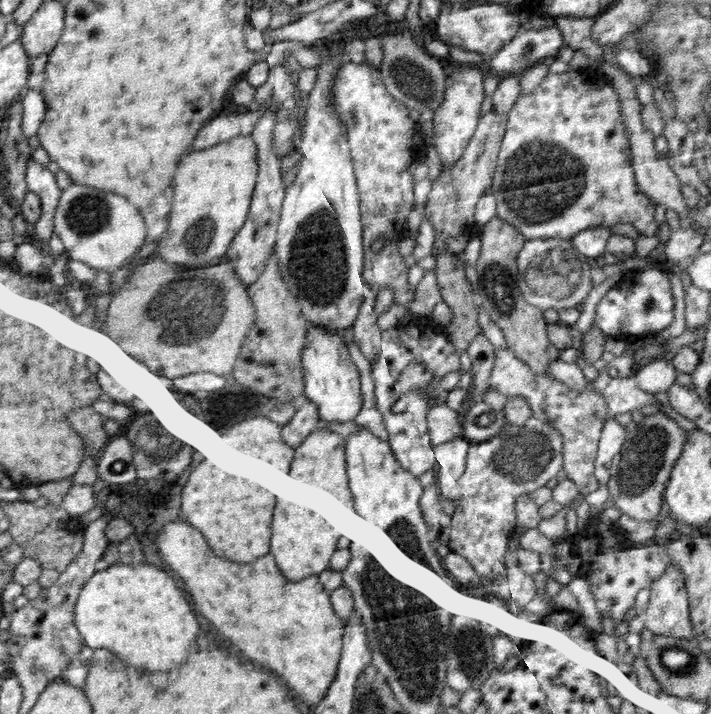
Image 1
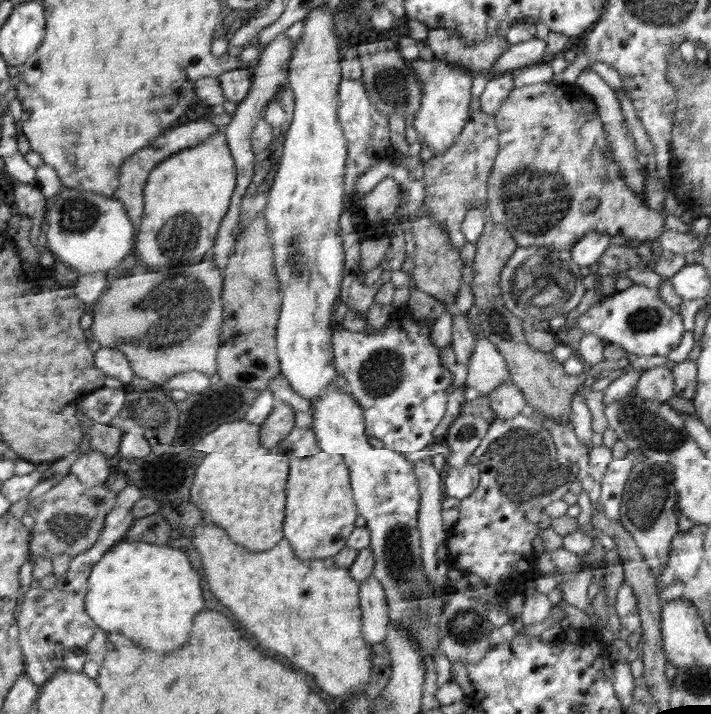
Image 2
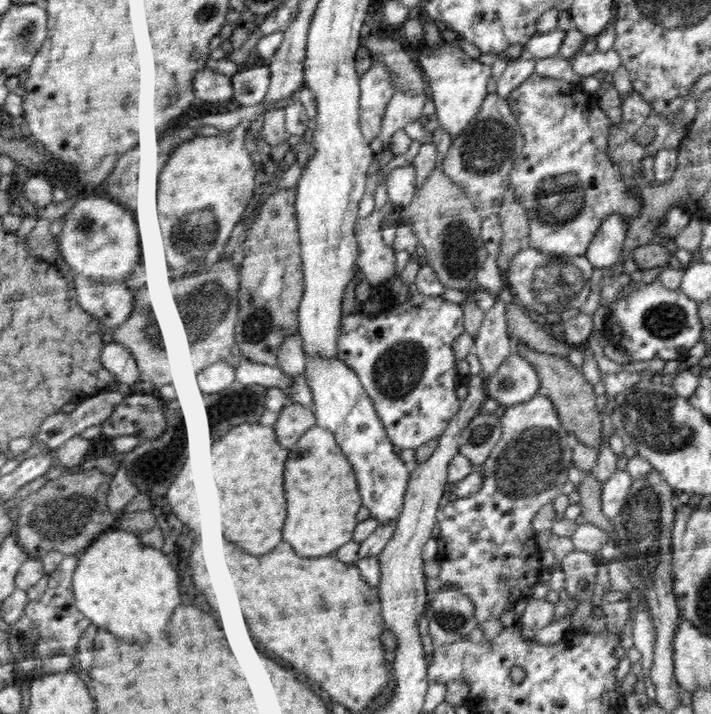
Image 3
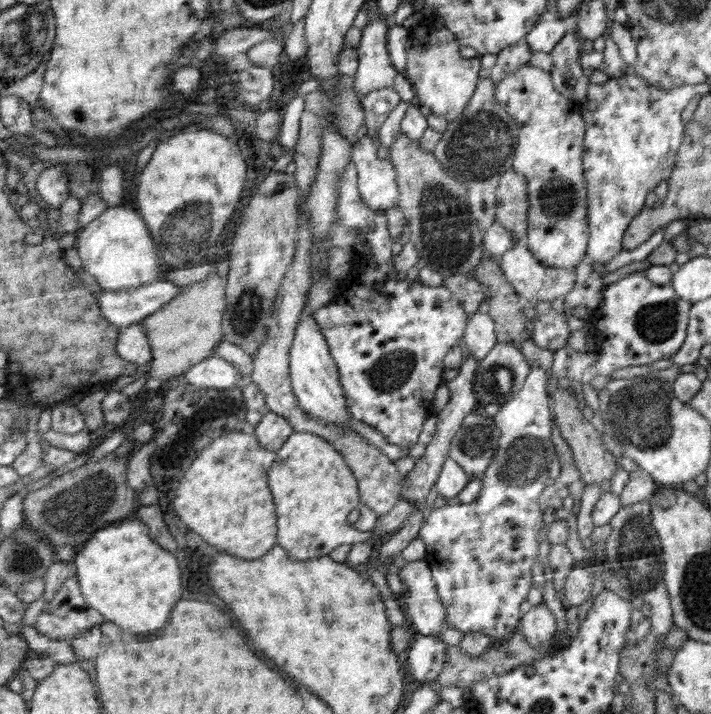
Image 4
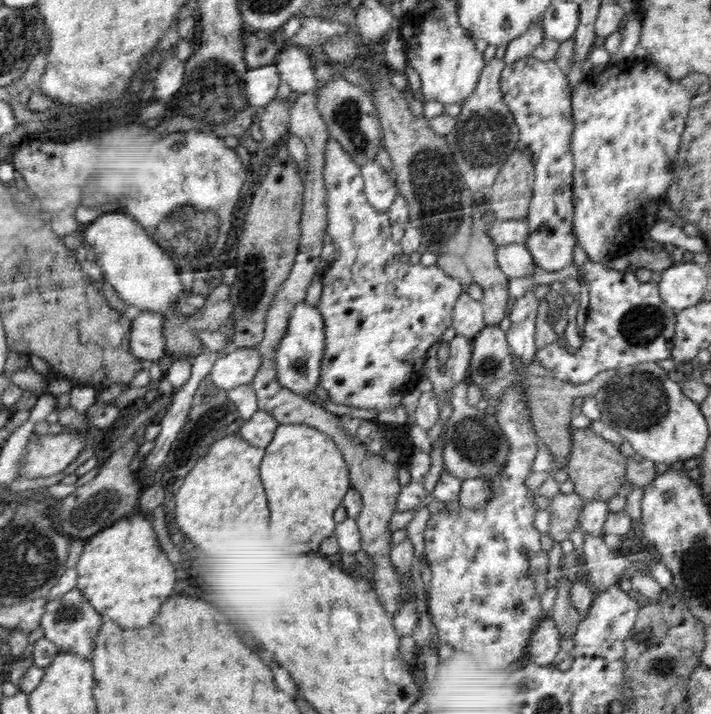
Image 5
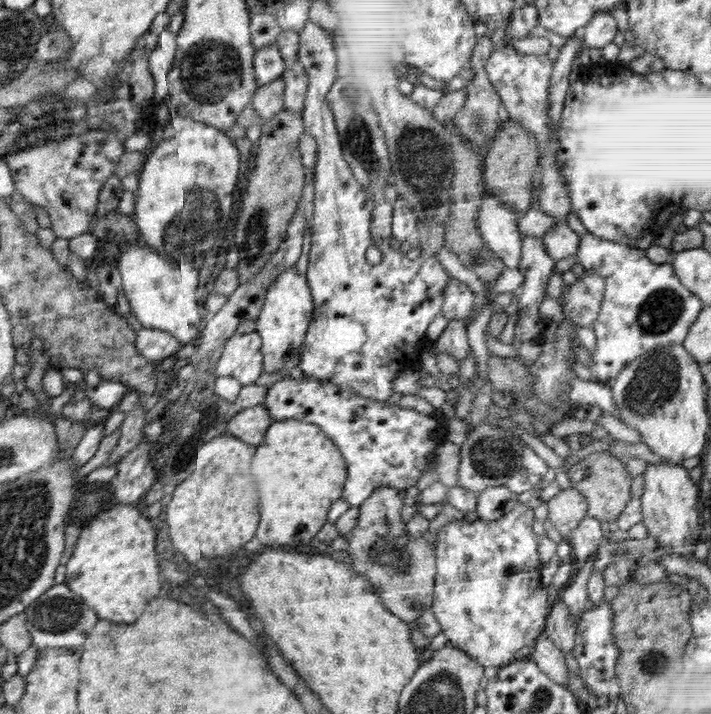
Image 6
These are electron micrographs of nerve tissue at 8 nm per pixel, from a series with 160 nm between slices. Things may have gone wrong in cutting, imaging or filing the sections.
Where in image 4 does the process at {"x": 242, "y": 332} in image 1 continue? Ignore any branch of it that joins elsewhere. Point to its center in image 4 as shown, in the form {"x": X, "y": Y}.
{"x": 183, "y": 334}

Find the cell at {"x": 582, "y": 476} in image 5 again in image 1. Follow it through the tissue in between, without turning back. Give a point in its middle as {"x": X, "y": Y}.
{"x": 525, "y": 326}

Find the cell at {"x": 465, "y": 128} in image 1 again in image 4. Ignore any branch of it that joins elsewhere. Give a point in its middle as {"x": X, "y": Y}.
{"x": 444, "y": 81}

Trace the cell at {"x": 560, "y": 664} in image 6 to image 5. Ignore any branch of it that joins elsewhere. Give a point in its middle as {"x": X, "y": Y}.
{"x": 545, "y": 644}

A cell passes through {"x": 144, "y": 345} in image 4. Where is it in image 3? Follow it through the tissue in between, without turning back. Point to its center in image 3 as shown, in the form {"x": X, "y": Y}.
{"x": 116, "y": 358}

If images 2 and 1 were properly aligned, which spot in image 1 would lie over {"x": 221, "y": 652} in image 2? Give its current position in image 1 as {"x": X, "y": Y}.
{"x": 207, "y": 670}

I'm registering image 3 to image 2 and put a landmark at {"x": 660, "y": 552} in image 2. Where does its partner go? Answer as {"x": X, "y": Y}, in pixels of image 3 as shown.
{"x": 659, "y": 549}

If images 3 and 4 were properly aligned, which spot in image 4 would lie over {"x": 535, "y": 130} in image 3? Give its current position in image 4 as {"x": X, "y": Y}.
{"x": 530, "y": 131}

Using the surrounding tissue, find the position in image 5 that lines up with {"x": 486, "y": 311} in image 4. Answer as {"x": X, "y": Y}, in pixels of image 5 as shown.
{"x": 480, "y": 303}

